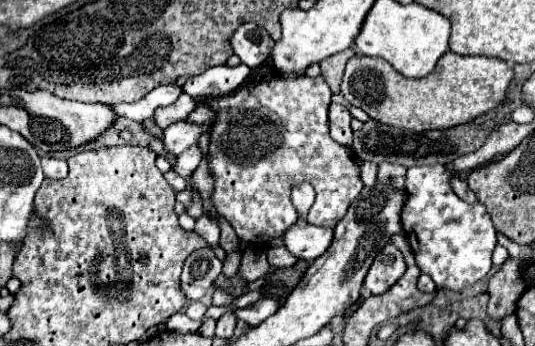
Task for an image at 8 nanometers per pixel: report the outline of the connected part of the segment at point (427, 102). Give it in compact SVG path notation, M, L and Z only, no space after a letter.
M450 50L440 58L432 74L416 80L402 76L382 58L354 56L346 64L342 94L352 106L362 108L378 122L410 132L424 132L466 124L488 110L494 110L506 100L512 78L514 70L502 60L488 56L460 56Z

